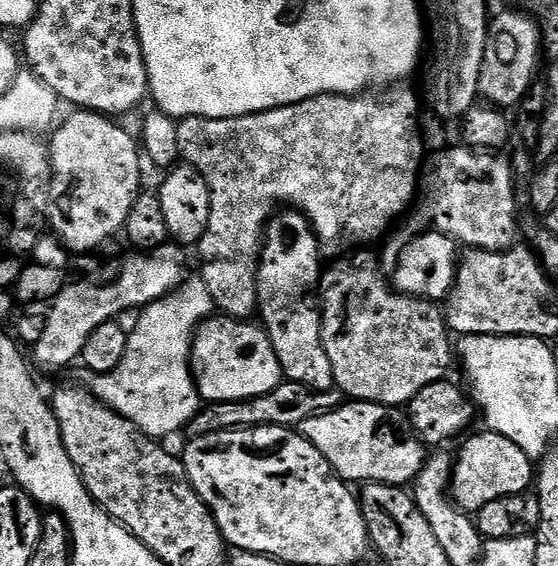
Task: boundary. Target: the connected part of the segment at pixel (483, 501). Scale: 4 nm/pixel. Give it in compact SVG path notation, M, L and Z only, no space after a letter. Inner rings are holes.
M484 432L478 438L470 437L461 459L451 472L451 498L458 510L469 516L487 508L489 504L500 498L516 498L524 495L525 490L534 485L535 462L519 448L519 444L511 444L503 436L492 432ZM473 438L473 439L472 439ZM470 441L470 442L469 442ZM469 442L469 443L468 443Z

